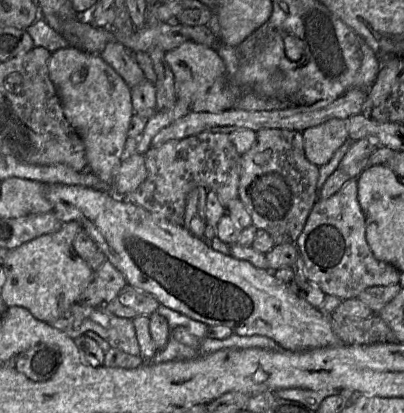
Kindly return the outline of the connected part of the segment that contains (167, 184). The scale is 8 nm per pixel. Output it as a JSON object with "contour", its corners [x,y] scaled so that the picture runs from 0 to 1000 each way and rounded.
{"contour":[[[502,320],[450,339],[416,341],[394,356],[374,354],[356,380],[364,412],[359,438],[302,484],[431,545],[455,550],[460,479],[485,453],[532,465],[557,506],[569,487],[589,479],[597,375],[564,324]]]}

